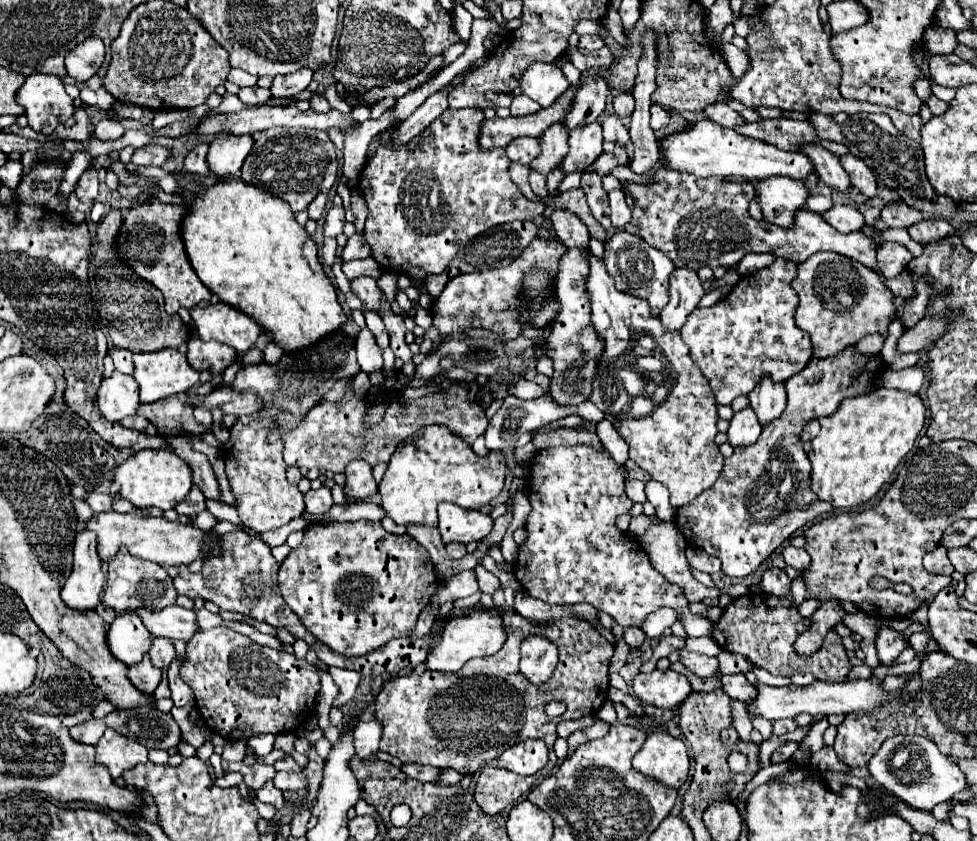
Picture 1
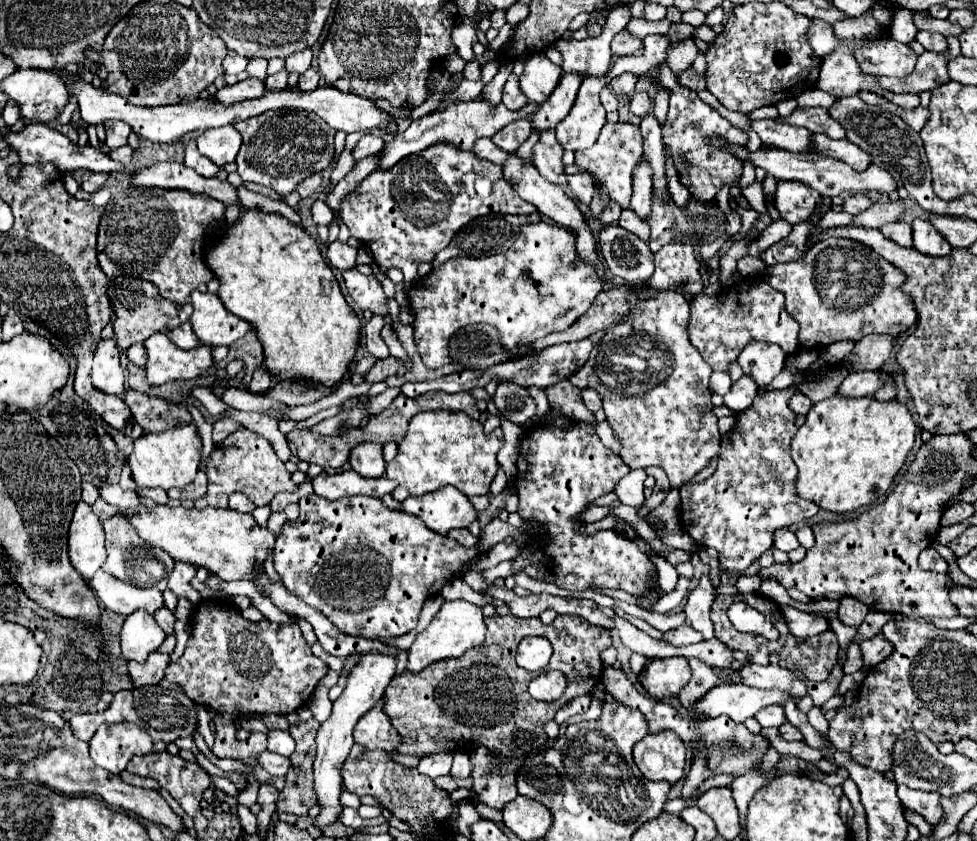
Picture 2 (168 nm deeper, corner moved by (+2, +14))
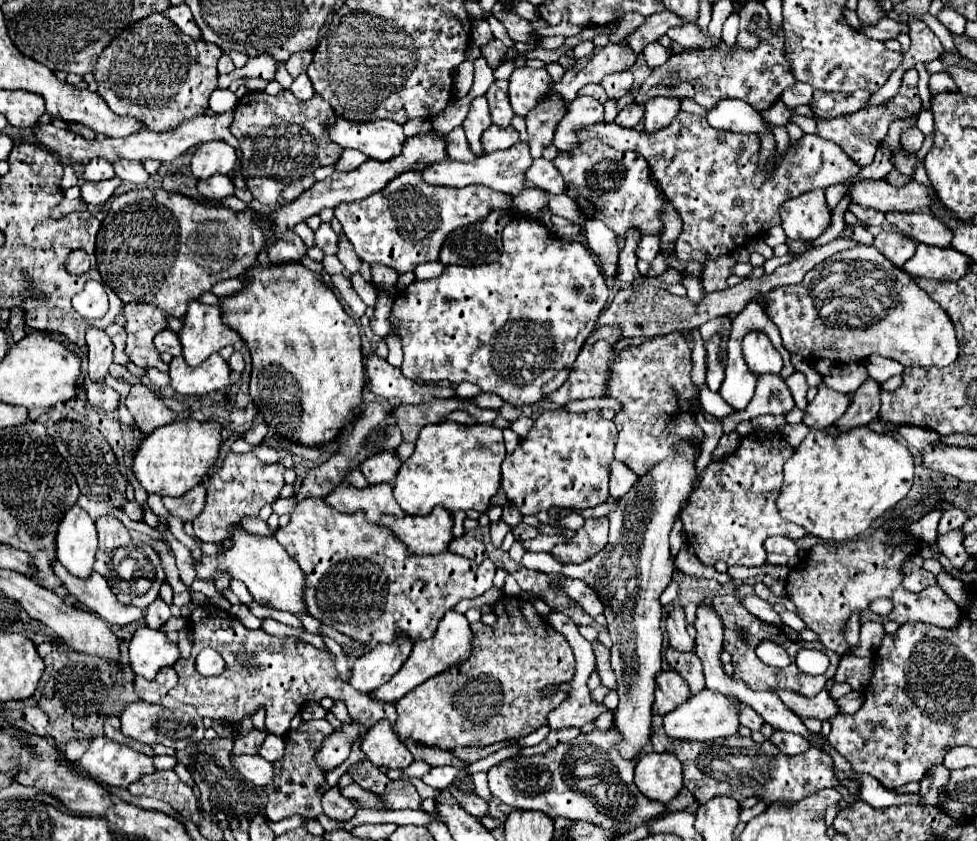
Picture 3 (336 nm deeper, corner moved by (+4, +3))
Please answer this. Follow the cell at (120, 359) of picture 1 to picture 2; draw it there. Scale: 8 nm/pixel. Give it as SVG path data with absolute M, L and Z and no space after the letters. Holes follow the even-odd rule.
M133 344L125 350L125 358L129 362L133 362L135 366L143 366L145 364L145 350L143 350L143 344Z

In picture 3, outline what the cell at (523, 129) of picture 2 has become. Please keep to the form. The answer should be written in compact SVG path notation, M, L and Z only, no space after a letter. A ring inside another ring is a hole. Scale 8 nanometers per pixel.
M491 125L481 137L481 143L487 153L499 151L499 149L509 149L517 141L519 141L519 133L513 127L497 127L497 125Z

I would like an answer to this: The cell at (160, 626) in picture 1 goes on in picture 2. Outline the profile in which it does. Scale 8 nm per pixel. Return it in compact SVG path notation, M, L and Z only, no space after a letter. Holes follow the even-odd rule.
M99 570L93 580L87 580L89 588L97 594L97 598L121 616L129 616L133 610L143 608L155 614L159 608L165 606L163 594L157 588L137 588L133 584L125 584L107 572Z

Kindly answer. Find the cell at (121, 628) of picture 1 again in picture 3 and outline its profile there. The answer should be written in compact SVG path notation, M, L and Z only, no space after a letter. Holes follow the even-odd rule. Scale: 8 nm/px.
M137 627L129 645L131 669L135 675L143 675L145 679L155 679L159 669L173 667L179 661L179 647L169 641L169 637L161 631L149 627Z

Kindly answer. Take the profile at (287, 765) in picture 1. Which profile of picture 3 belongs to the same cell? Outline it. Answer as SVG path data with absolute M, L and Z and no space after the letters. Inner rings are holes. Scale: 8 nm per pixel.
M267 733L263 745L259 747L259 755L265 757L267 761L277 761L277 759L281 759L283 751L285 751L285 741L283 741L283 737L273 735L273 733Z

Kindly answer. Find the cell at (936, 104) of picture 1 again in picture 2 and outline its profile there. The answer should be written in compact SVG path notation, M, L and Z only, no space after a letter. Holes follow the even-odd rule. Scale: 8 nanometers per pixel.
M949 36L947 40L949 40L947 56L923 52L917 60L917 66L915 66L913 74L905 76L905 78L883 78L883 76L879 76L879 86L887 88L891 92L921 94L921 92L931 92L931 90L939 88L941 84L949 82L947 60L951 56L961 54L961 52L959 52L959 38L957 36Z

